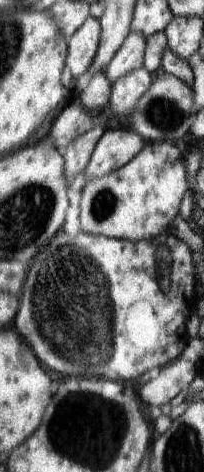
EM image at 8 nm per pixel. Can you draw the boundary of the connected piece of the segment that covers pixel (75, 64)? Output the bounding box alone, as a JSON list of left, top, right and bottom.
[68,17,100,84]

